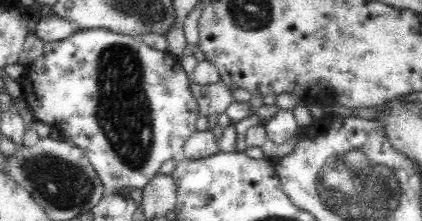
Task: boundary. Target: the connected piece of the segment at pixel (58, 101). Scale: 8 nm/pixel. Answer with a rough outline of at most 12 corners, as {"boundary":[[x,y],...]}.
{"boundary":[[106,28],[18,80],[105,195],[182,155],[199,107],[166,51]]}

